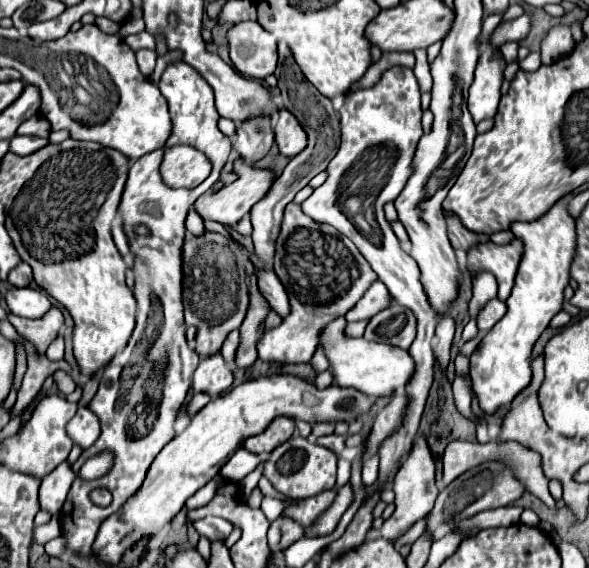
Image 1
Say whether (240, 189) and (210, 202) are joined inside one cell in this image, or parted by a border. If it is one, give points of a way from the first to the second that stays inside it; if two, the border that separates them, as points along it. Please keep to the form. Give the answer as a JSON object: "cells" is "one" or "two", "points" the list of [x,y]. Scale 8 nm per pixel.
{"cells":"one","points":[[225,200]]}

